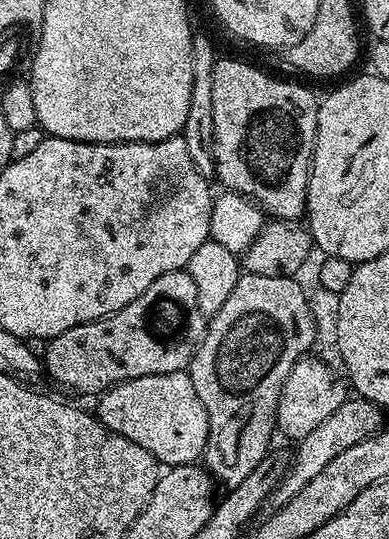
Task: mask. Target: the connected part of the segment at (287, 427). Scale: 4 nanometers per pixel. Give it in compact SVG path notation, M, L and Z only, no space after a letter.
M306 355L291 367L291 375L287 375L287 383L283 383L283 391L277 404L276 432L290 437L293 443L298 443L315 430L315 427L328 418L340 405L346 401L347 385L333 374L333 369L325 361L320 361L314 355Z

